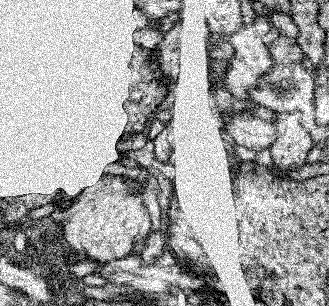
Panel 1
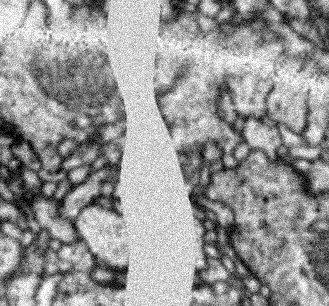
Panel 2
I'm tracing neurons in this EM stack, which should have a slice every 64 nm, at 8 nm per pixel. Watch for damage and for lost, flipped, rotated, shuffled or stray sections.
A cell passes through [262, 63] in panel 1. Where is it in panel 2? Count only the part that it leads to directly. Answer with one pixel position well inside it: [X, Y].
[249, 97]

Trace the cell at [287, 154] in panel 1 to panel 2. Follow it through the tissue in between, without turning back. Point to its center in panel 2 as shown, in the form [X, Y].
[284, 104]

